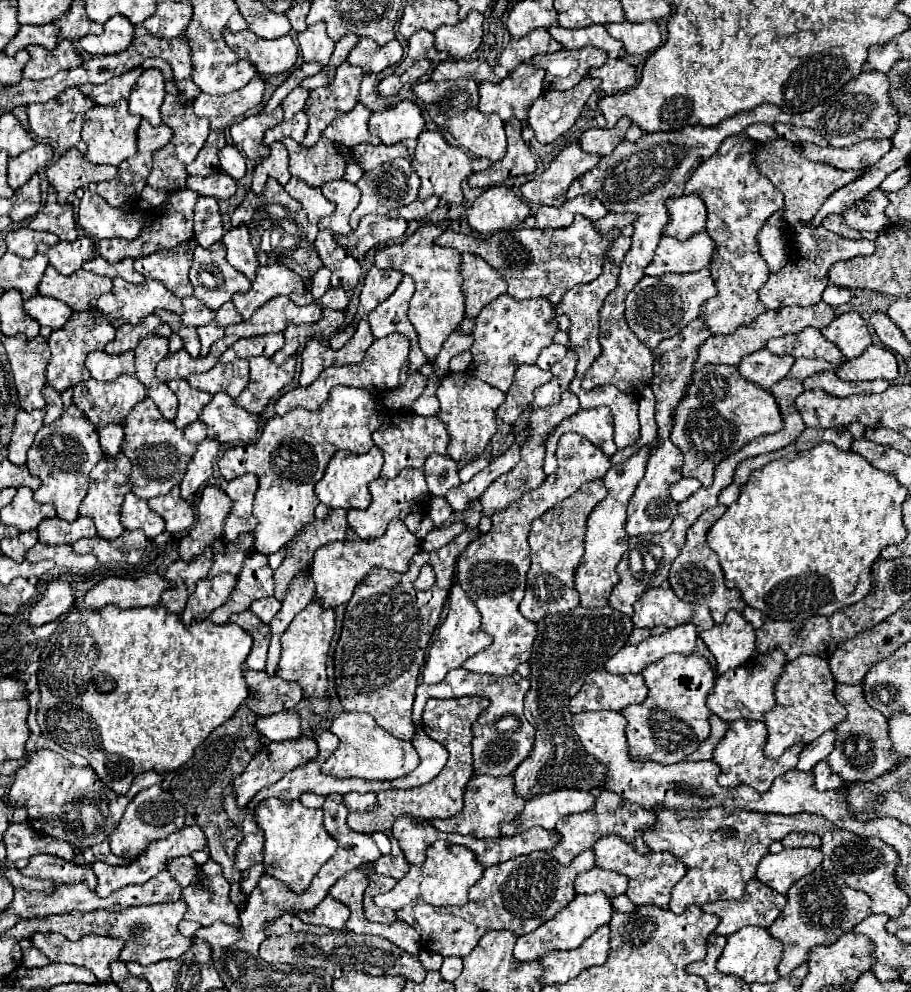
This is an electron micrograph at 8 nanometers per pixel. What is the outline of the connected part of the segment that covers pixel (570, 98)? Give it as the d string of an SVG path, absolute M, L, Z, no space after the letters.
M583 77L579 85L567 91L545 91L529 109L529 127L535 131L535 137L539 143L553 143L559 135L563 135L579 117L583 105L587 103L589 95L599 89L599 81L591 77Z

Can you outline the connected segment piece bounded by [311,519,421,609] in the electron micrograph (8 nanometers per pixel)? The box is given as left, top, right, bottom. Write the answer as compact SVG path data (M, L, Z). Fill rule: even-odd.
M393 519L387 525L387 531L383 537L377 539L359 539L359 541L335 541L327 543L317 553L313 555L313 565L311 573L317 573L317 589L315 589L315 599L329 607L337 607L341 603L347 603L353 595L353 589L357 581L369 571L369 567L387 567L397 573L405 573L409 567L409 559L421 549L421 541L407 529L407 525L401 519Z

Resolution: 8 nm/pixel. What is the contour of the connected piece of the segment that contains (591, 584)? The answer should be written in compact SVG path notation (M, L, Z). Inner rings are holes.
M643 447L639 453L629 457L623 465L613 465L609 473L603 477L603 483L609 493L603 501L595 505L593 513L589 515L587 533L585 533L585 555L575 573L575 589L579 591L583 607L605 607L609 601L611 589L619 583L619 575L615 567L621 561L627 549L627 541L629 541L629 535L625 533L625 517L627 517L625 509L627 509L627 501L631 499L637 483L643 477L649 449L651 447Z

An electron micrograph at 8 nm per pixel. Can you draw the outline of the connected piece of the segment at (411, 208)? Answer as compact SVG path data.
M431 197L431 199L427 199L427 201L419 201L419 199L417 199L417 201L413 201L413 203L407 205L407 207L389 211L387 215L389 215L389 217L403 217L403 219L407 219L407 221L413 221L413 219L421 219L421 217L429 215L429 213L437 207L437 203L439 203L437 197Z

